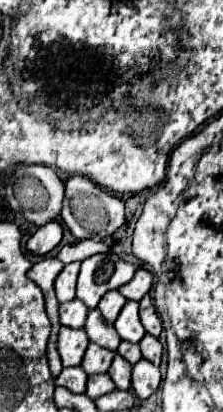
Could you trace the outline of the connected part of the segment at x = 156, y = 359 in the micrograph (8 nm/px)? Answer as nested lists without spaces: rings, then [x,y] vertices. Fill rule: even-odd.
[[[146,334],[146,336],[140,340],[140,348],[142,348],[142,356],[144,356],[146,360],[154,362],[156,366],[160,364],[160,360],[162,360],[162,344],[160,344],[158,338]]]

